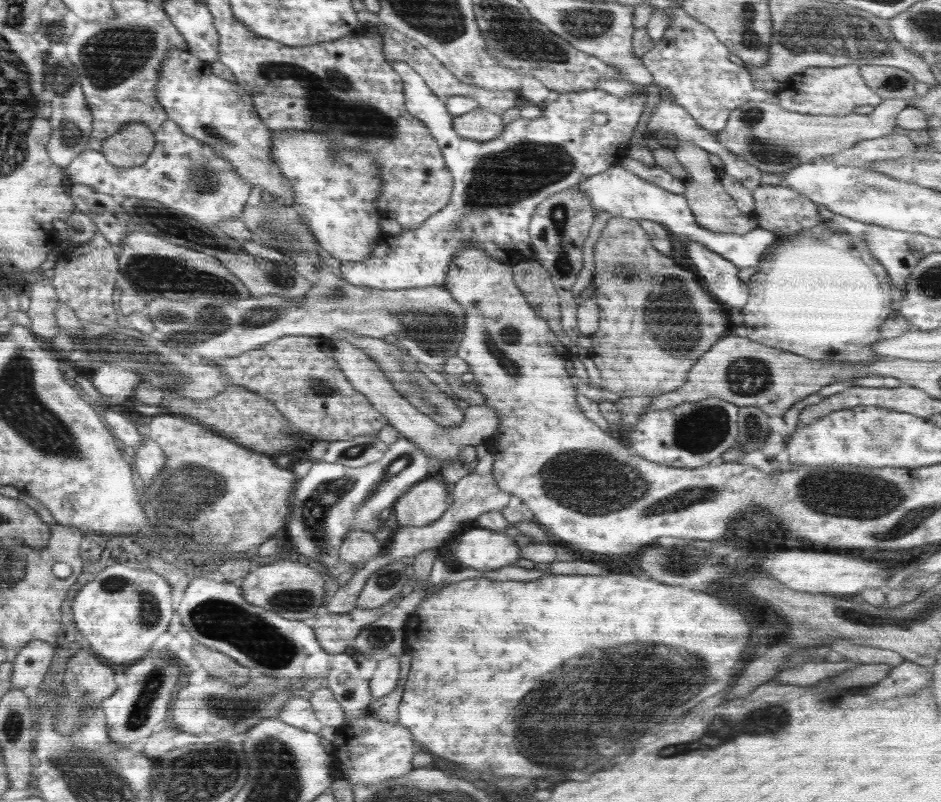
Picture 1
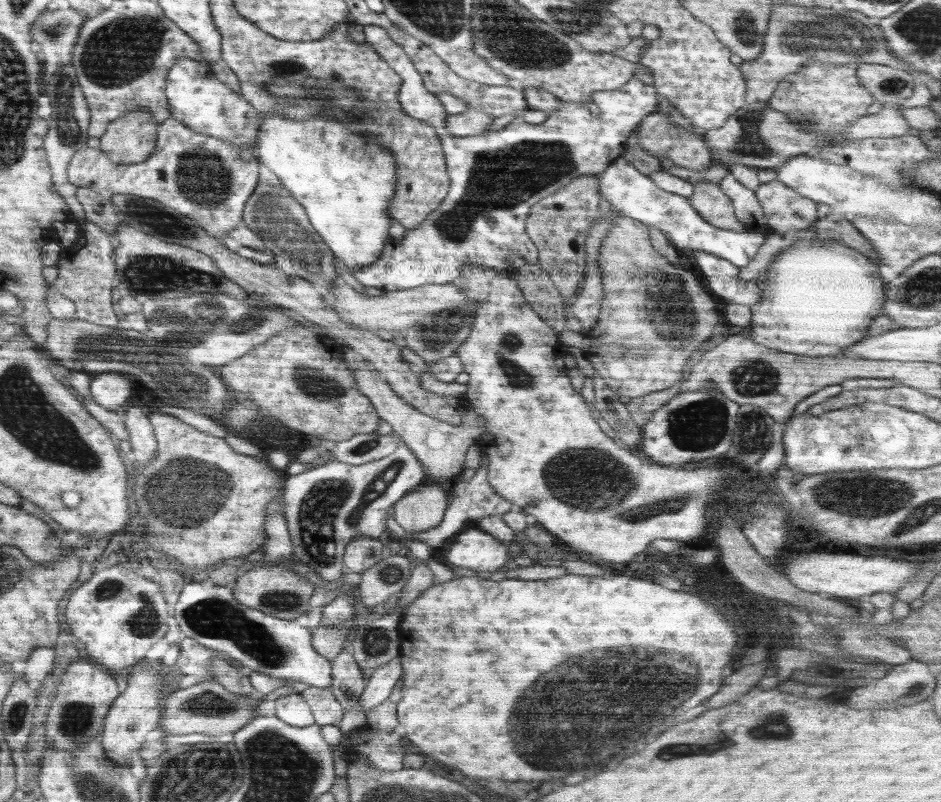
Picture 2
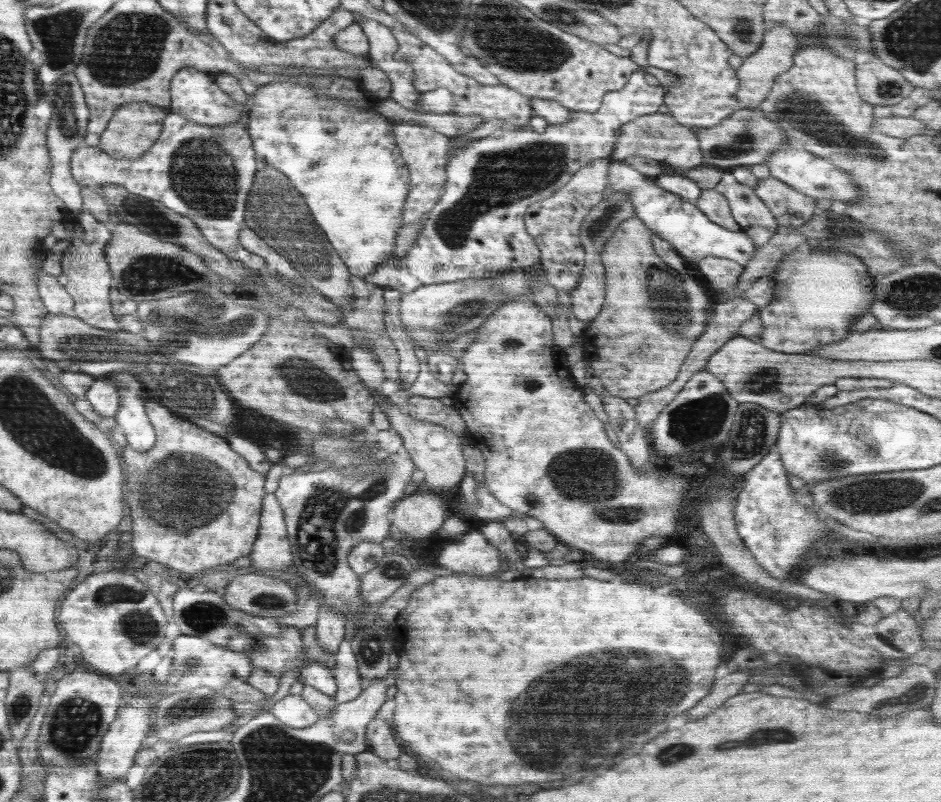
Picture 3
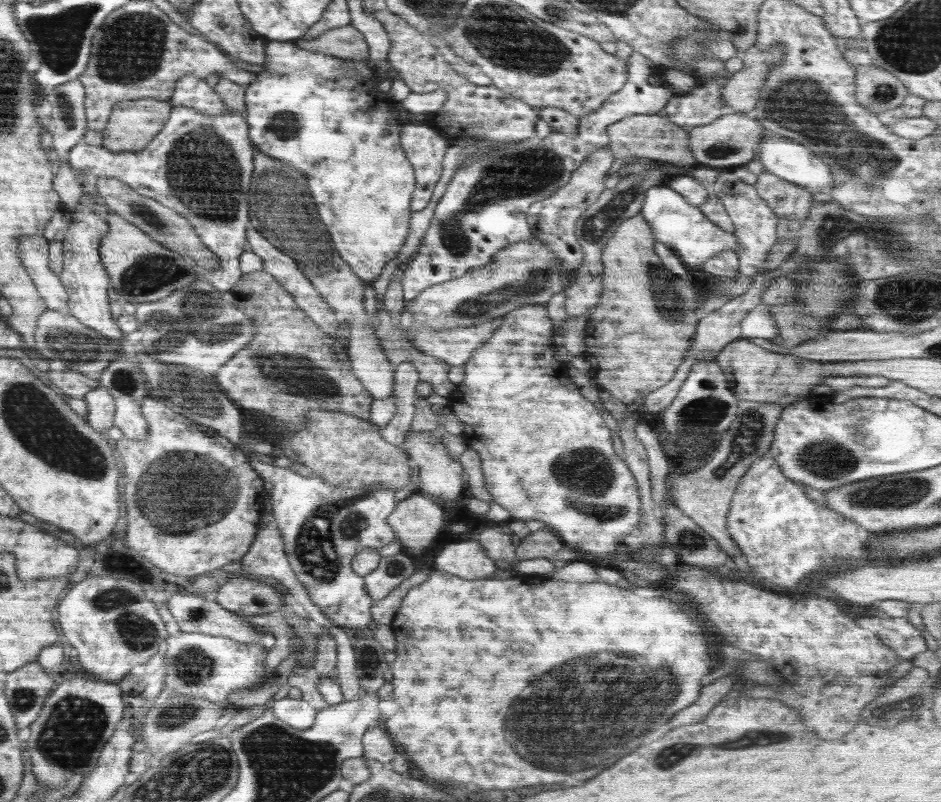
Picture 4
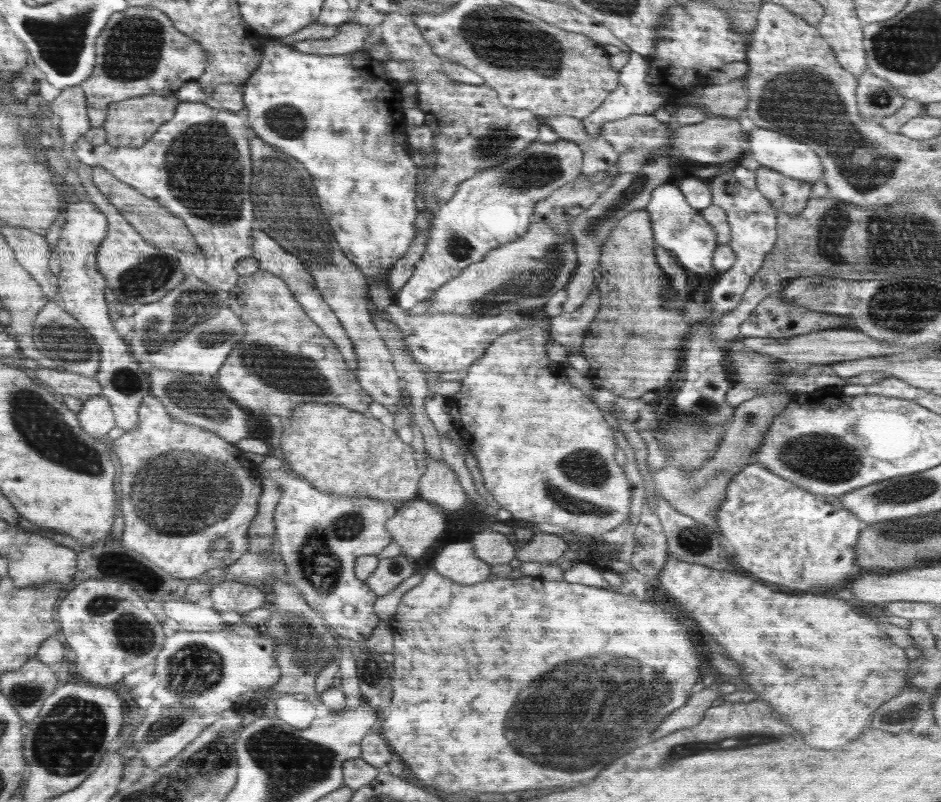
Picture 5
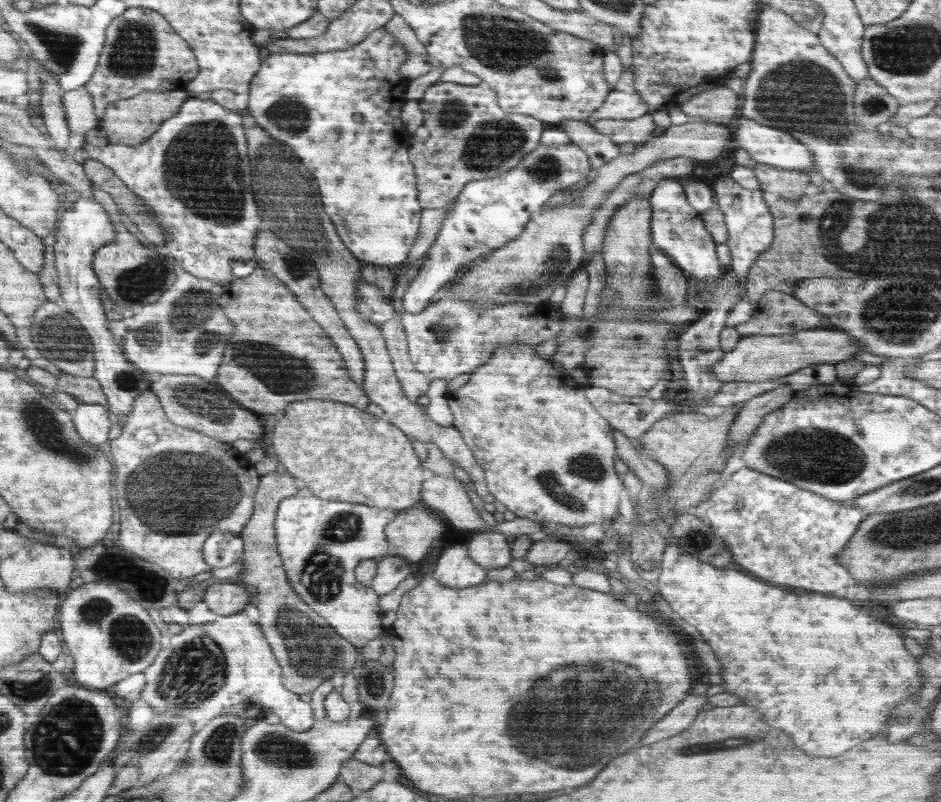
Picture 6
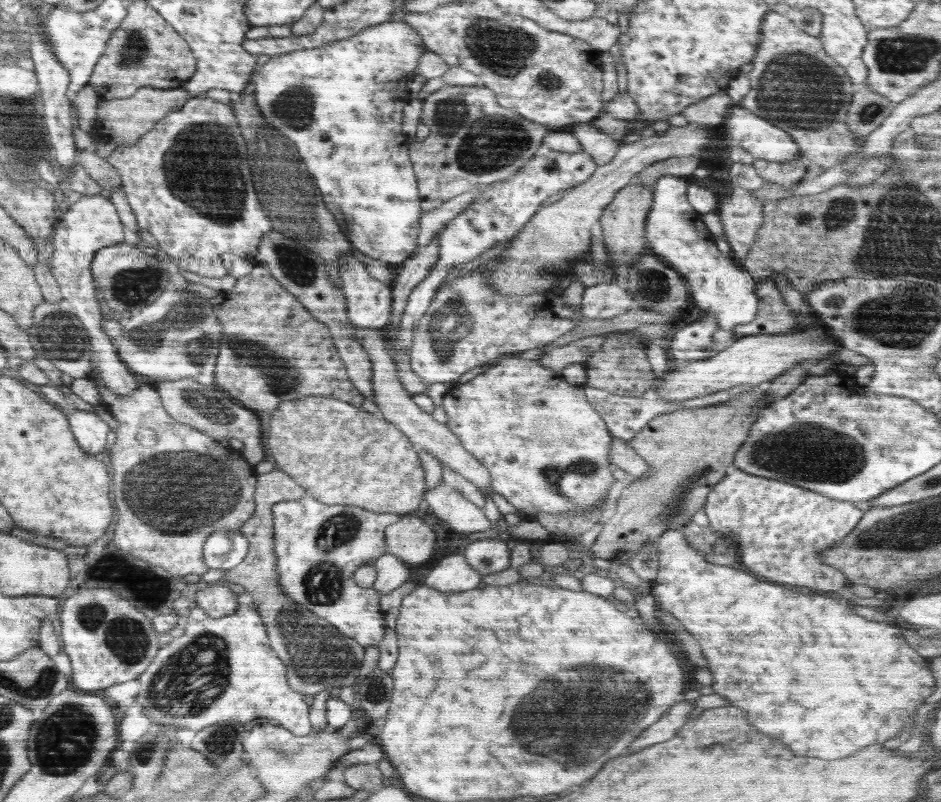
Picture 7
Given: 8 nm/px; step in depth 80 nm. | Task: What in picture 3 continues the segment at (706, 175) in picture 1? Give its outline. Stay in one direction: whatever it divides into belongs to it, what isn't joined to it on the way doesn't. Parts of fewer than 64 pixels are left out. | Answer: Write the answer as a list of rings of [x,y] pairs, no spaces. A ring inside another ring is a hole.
[[[655,112],[636,117],[623,124],[616,137],[610,158],[625,160],[628,156],[642,156],[648,160],[667,162],[677,168],[691,169],[704,165],[698,137],[691,127],[682,126],[668,113]],[[713,189],[700,190],[700,199],[696,201],[695,206],[713,223],[734,232],[741,230],[740,225],[731,214],[726,198]]]

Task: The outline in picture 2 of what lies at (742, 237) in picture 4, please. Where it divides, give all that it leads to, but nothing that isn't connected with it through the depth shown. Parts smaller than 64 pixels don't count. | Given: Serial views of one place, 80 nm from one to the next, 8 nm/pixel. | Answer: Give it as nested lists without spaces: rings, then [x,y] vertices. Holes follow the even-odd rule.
[[[732,174],[724,177],[719,186],[722,193],[732,200],[734,215],[742,224],[745,224],[746,231],[761,232],[762,234],[772,232],[767,225],[766,215],[763,215],[763,210],[756,200],[754,191],[737,182]]]

